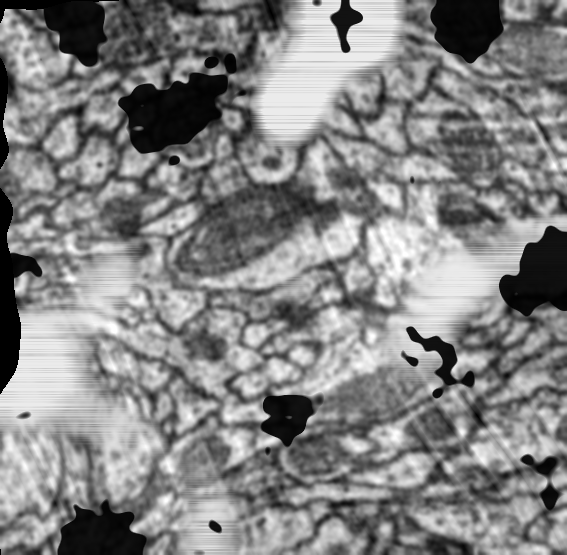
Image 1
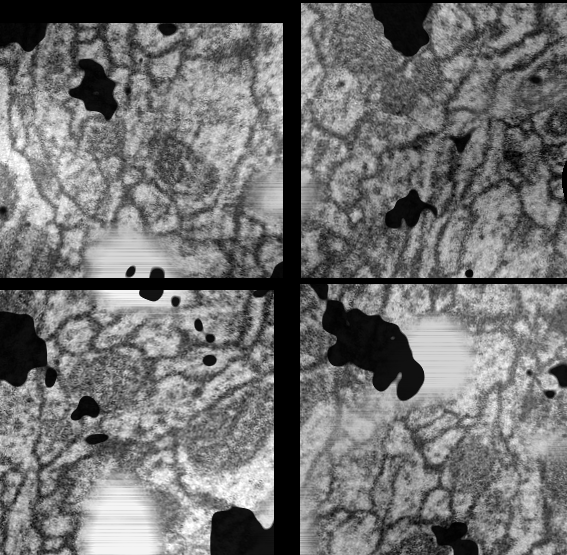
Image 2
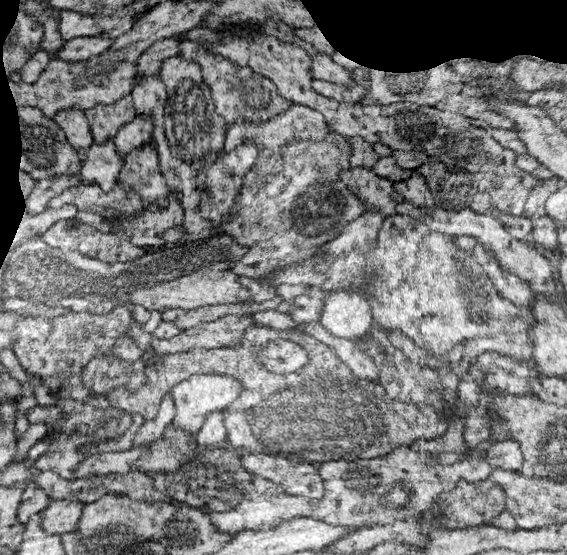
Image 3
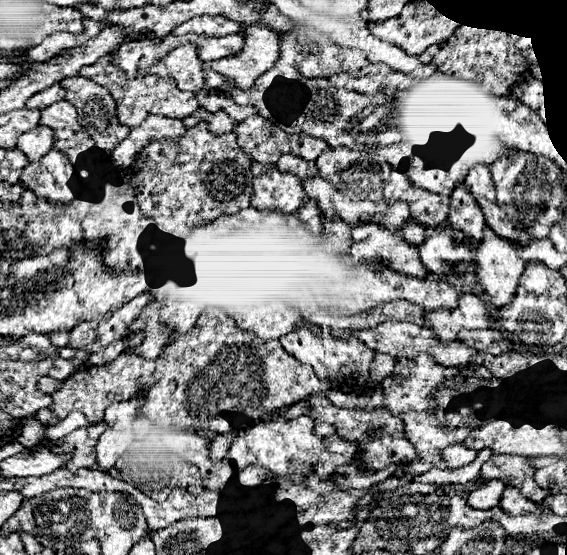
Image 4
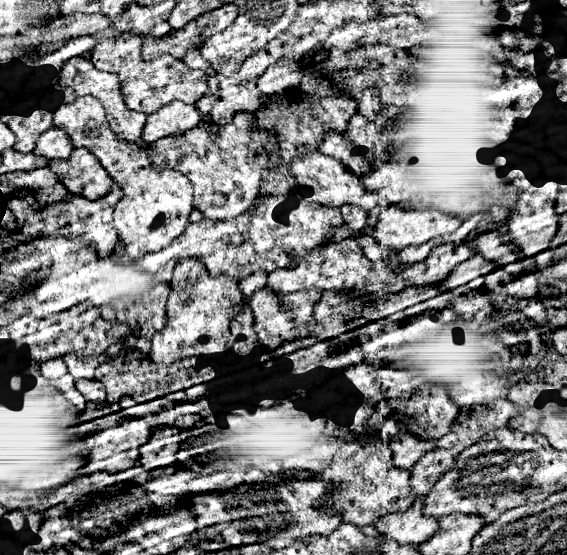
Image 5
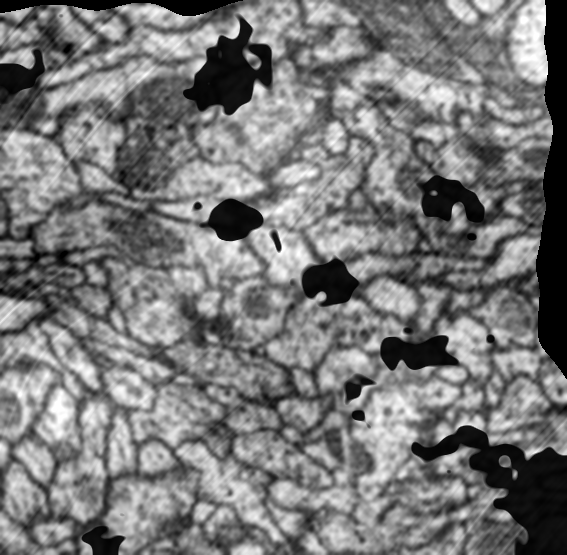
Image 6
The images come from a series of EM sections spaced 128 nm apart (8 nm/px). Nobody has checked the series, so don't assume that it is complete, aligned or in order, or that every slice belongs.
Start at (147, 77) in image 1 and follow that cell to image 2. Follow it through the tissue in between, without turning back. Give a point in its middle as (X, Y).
(77, 335)

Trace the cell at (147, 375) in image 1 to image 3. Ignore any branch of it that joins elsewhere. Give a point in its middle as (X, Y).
(126, 348)

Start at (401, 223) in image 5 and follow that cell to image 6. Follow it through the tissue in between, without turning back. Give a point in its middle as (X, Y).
(333, 371)

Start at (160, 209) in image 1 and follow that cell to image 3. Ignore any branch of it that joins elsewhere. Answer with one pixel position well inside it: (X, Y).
(92, 199)

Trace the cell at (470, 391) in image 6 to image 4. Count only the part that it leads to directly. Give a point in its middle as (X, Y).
(465, 216)

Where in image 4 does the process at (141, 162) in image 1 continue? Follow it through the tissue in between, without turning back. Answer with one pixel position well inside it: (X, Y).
(54, 180)

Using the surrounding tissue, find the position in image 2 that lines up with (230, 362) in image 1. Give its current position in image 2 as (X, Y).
(378, 483)

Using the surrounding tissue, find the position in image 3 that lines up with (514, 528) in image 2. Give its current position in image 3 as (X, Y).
(227, 516)

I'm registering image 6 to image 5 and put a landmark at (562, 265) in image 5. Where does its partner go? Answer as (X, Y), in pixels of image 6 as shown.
(503, 312)

